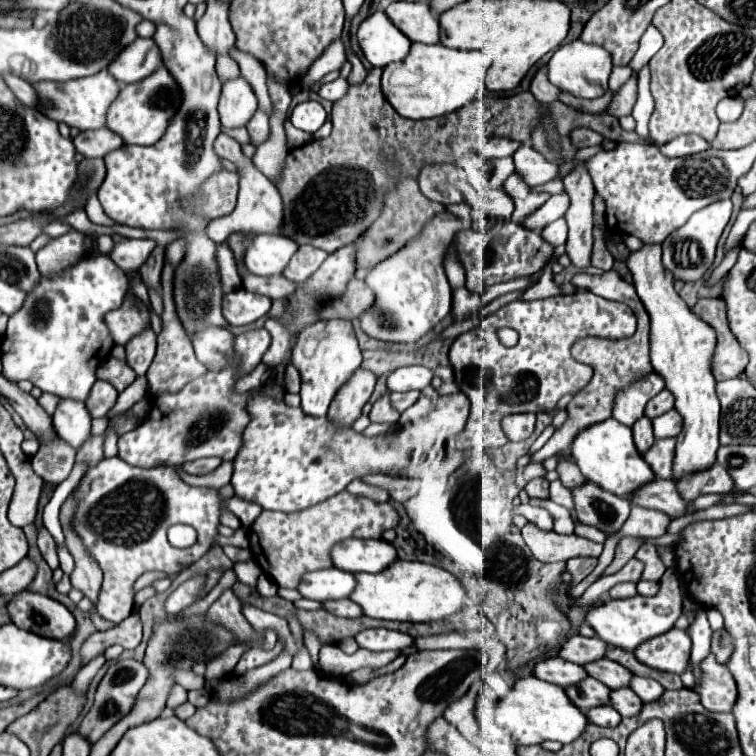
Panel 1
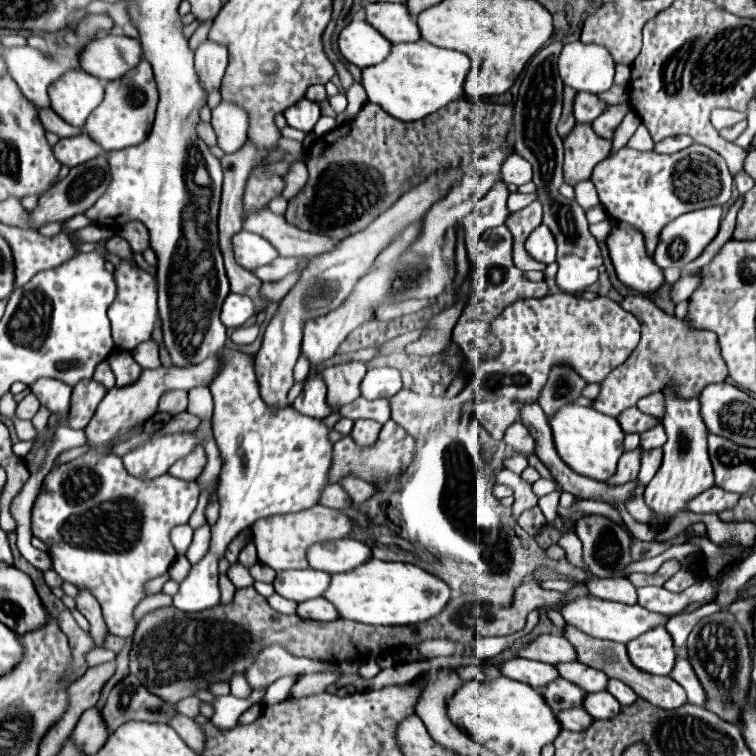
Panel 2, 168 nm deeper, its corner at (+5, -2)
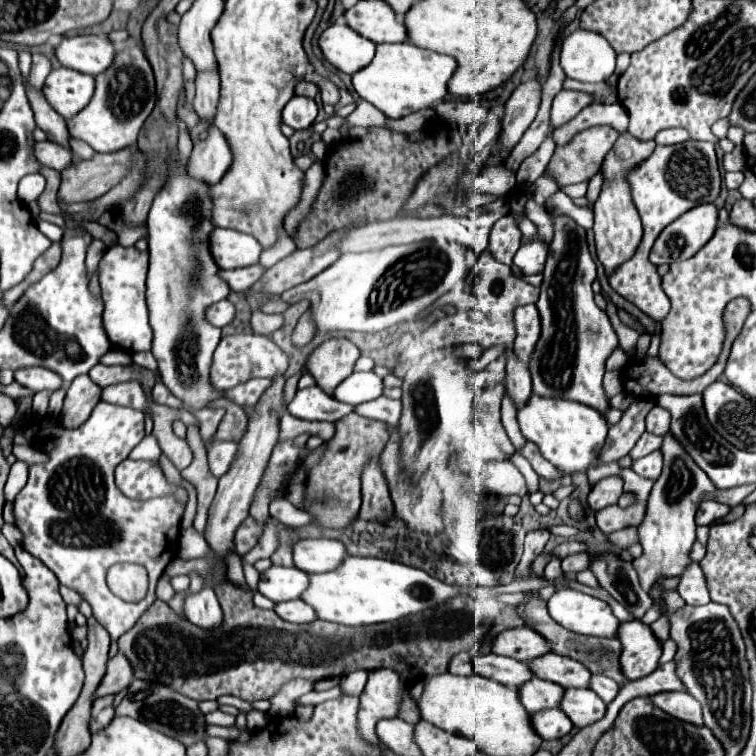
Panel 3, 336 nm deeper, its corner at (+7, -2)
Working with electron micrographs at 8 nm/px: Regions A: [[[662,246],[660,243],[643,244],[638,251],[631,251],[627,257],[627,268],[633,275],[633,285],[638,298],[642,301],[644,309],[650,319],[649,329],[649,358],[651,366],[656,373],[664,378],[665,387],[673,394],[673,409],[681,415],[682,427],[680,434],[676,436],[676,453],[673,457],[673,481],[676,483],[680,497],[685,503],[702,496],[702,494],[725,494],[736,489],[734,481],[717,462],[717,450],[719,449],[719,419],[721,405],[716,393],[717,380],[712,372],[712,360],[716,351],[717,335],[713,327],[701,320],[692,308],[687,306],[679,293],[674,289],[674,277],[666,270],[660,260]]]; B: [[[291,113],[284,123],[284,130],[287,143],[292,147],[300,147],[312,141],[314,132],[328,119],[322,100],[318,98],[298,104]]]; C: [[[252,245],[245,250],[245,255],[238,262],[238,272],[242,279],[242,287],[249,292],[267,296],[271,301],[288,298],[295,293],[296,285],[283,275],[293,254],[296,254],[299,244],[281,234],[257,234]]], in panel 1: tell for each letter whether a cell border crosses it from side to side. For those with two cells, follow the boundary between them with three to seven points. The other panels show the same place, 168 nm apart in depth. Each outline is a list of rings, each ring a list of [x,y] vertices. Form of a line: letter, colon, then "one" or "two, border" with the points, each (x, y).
A: two, border (716, 460), (709, 468), (689, 472), (675, 481)
B: two, border (289, 118), (289, 121), (295, 127), (312, 135)
C: two, border (243, 260), (247, 269), (257, 275), (282, 275)

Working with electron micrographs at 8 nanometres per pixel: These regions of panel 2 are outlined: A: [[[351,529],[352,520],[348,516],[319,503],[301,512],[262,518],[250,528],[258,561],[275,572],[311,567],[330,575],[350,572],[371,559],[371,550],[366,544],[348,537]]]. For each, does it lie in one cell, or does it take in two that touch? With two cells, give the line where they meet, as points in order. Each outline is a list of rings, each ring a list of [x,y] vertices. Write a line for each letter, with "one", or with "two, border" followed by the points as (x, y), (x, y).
A: two, border (347, 537), (314, 543), (305, 553), (309, 566)

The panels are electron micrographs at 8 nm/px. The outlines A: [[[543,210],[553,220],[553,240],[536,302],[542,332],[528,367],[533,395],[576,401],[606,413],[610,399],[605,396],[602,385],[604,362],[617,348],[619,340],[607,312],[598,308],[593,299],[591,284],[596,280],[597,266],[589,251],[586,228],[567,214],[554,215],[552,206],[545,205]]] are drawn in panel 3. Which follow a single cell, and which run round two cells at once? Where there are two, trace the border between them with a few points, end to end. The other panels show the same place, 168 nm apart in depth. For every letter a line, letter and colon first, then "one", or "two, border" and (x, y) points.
A: one

